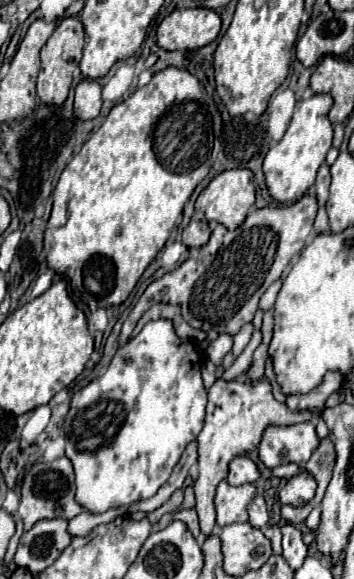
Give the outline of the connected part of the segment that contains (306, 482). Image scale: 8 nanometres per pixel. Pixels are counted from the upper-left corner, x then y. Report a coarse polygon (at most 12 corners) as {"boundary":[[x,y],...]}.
{"boundary":[[302,469],[280,489],[282,505],[302,507],[316,495],[316,479]]}

